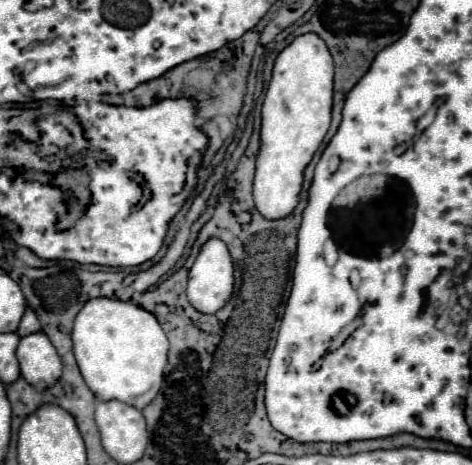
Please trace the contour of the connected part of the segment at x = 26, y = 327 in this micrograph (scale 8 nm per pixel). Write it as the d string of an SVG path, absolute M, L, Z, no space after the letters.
M26 309L24 317L20 321L20 327L18 327L18 335L26 337L26 335L32 335L32 333L38 333L38 331L40 331L38 317L32 313L32 309Z

